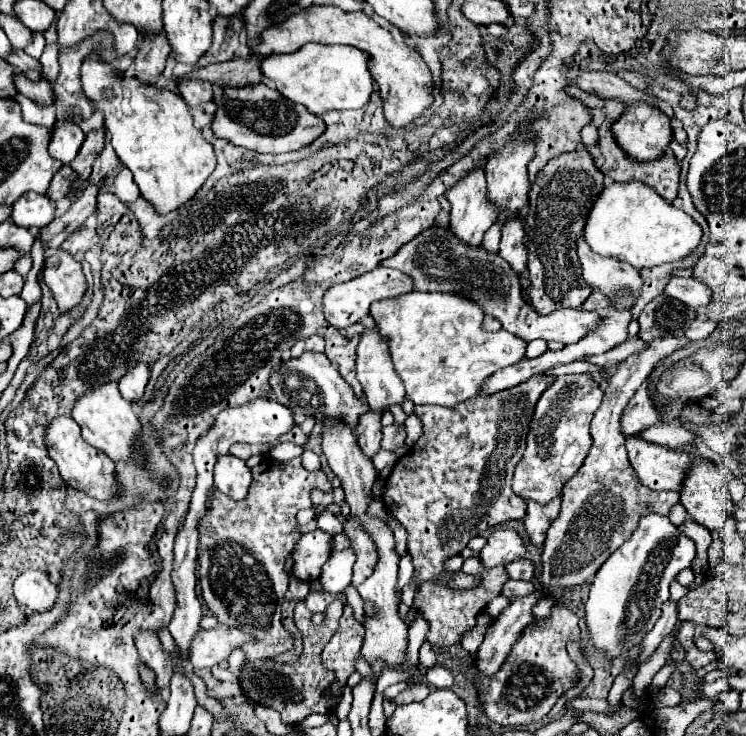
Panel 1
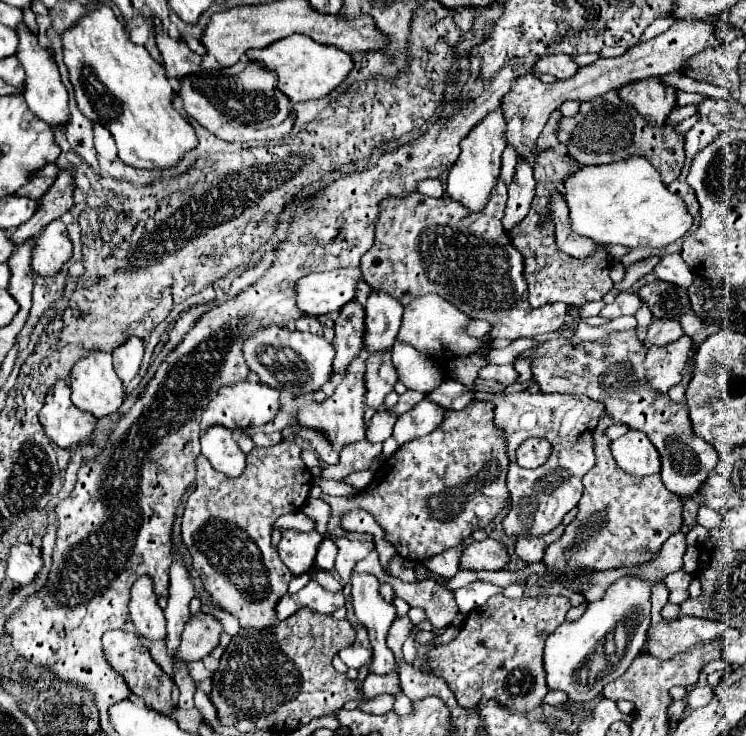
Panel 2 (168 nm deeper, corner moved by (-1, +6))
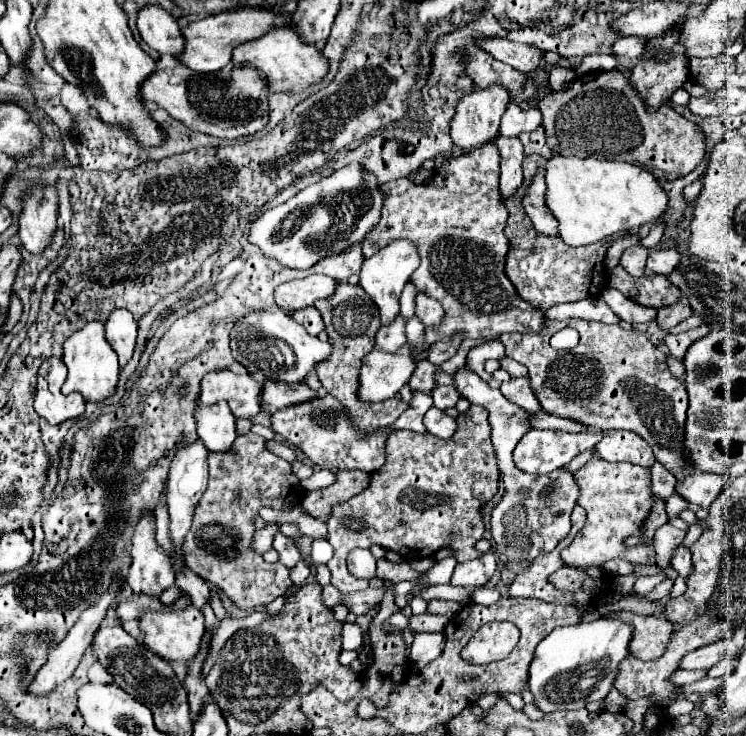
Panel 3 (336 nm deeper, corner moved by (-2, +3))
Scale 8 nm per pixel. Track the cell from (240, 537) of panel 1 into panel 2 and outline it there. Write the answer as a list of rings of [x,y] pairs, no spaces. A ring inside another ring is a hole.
[[[282,440],[270,448],[254,448],[246,456],[246,472],[236,478],[228,480],[224,474],[216,472],[210,462],[200,456],[196,460],[196,488],[188,496],[184,516],[182,516],[182,540],[192,554],[192,562],[198,564],[198,572],[204,584],[204,590],[210,594],[212,602],[218,604],[228,614],[236,616],[242,628],[250,630],[264,630],[268,626],[276,626],[276,602],[288,592],[288,582],[292,580],[292,572],[282,564],[276,546],[270,540],[274,522],[282,514],[290,514],[300,510],[308,500],[312,474],[302,460],[302,446],[290,440]]]

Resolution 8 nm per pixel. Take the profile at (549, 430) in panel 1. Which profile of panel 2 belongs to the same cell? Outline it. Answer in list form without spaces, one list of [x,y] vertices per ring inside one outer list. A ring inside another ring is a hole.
[[[514,392],[508,396],[498,396],[492,400],[496,406],[496,424],[498,428],[504,430],[506,436],[506,444],[508,444],[508,454],[512,456],[512,452],[516,452],[516,446],[520,446],[520,442],[528,440],[528,438],[548,438],[548,442],[552,444],[552,454],[548,456],[546,466],[538,466],[536,470],[526,470],[522,466],[518,466],[512,458],[510,458],[510,470],[508,470],[508,490],[510,490],[510,512],[504,518],[504,530],[508,534],[518,536],[520,532],[530,532],[530,534],[546,534],[552,528],[556,528],[564,514],[568,510],[572,510],[576,506],[576,502],[580,500],[582,494],[582,476],[594,466],[596,456],[592,450],[592,432],[600,420],[600,416],[604,414],[604,404],[596,402],[588,396],[582,394],[544,394],[544,392]]]

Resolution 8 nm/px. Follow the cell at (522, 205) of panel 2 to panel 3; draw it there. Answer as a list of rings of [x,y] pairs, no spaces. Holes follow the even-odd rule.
[[[497,135],[497,141],[493,141],[501,153],[501,195],[513,197],[515,191],[523,183],[521,175],[521,161],[523,161],[523,145],[517,137],[505,137]]]

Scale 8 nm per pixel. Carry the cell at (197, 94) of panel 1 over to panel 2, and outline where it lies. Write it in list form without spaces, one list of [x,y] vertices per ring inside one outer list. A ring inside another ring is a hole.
[[[158,30],[156,32],[156,42],[158,42],[158,48],[162,52],[164,68],[166,68],[168,78],[180,80],[180,78],[186,78],[188,74],[200,72],[202,58],[196,52],[192,52],[182,40],[174,42],[164,34],[164,30]]]

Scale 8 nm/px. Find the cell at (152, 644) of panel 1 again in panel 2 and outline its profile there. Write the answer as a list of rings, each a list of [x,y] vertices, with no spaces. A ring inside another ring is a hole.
[[[138,578],[132,586],[130,598],[130,618],[136,626],[138,636],[146,640],[164,640],[166,638],[166,620],[164,612],[158,606],[156,594],[152,592],[150,578]]]

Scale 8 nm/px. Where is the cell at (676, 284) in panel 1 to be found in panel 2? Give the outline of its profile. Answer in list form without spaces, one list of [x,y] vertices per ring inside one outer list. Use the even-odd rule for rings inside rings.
[[[670,254],[670,256],[664,256],[660,258],[660,262],[656,264],[654,268],[656,276],[664,282],[672,282],[676,286],[692,286],[692,282],[696,280],[696,276],[688,270],[688,266],[684,264],[682,256],[680,254]]]

